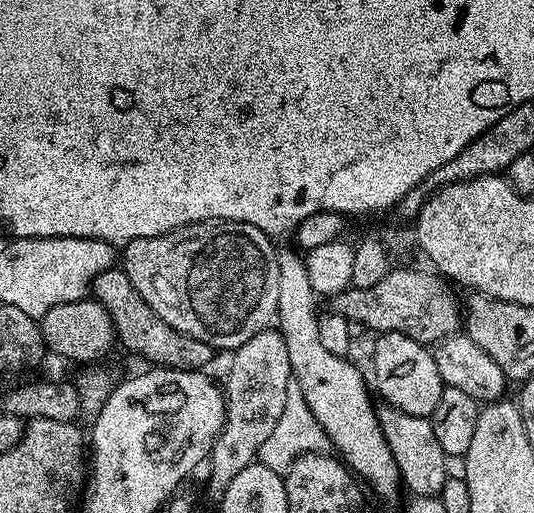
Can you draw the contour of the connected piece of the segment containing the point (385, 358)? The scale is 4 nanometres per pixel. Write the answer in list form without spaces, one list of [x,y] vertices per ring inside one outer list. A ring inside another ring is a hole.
[[[381,333],[375,340],[372,373],[376,376],[375,392],[384,396],[383,404],[398,411],[406,411],[406,415],[431,418],[446,388],[442,375],[438,375],[435,352],[421,341],[401,333]]]

